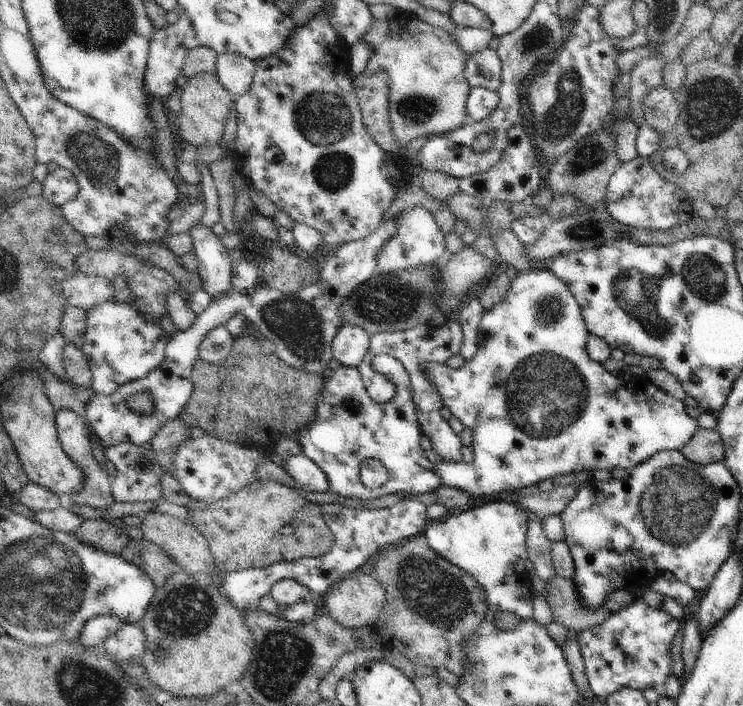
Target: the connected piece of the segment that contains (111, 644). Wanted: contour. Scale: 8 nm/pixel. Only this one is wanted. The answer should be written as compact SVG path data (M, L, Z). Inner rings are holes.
M125 623L103 643L107 652L116 658L116 662L122 662L142 657L145 638L139 624Z

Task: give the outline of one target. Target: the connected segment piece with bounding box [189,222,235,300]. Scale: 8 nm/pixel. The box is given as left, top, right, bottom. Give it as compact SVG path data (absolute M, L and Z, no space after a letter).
M200 222L194 223L189 233L194 244L193 251L199 260L197 273L202 280L202 290L212 296L212 300L230 294L235 287L231 282L234 263L228 255L229 250L211 228L202 226Z

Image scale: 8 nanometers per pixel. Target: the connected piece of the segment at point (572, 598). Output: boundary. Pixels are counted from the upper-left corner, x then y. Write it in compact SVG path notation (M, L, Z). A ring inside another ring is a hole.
M558 574L550 576L544 596L552 611L553 621L568 628L572 637L598 625L611 615L605 606L598 610L584 608L573 578L562 578Z

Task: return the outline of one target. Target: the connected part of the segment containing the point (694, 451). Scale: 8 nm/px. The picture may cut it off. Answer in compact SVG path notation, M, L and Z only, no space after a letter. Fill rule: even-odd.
M698 427L690 442L681 450L688 460L699 465L722 462L725 459L724 443L716 430Z

